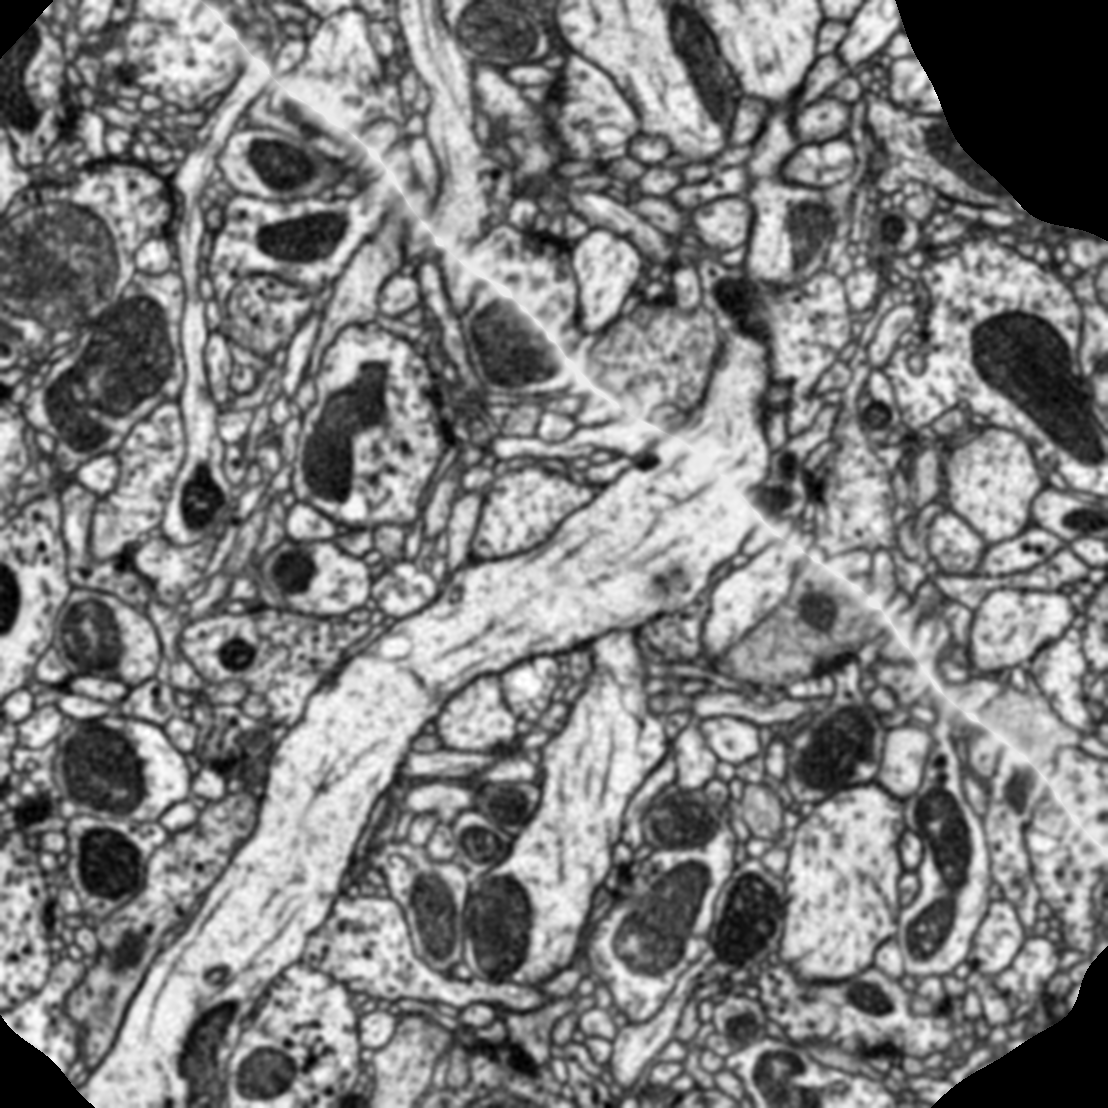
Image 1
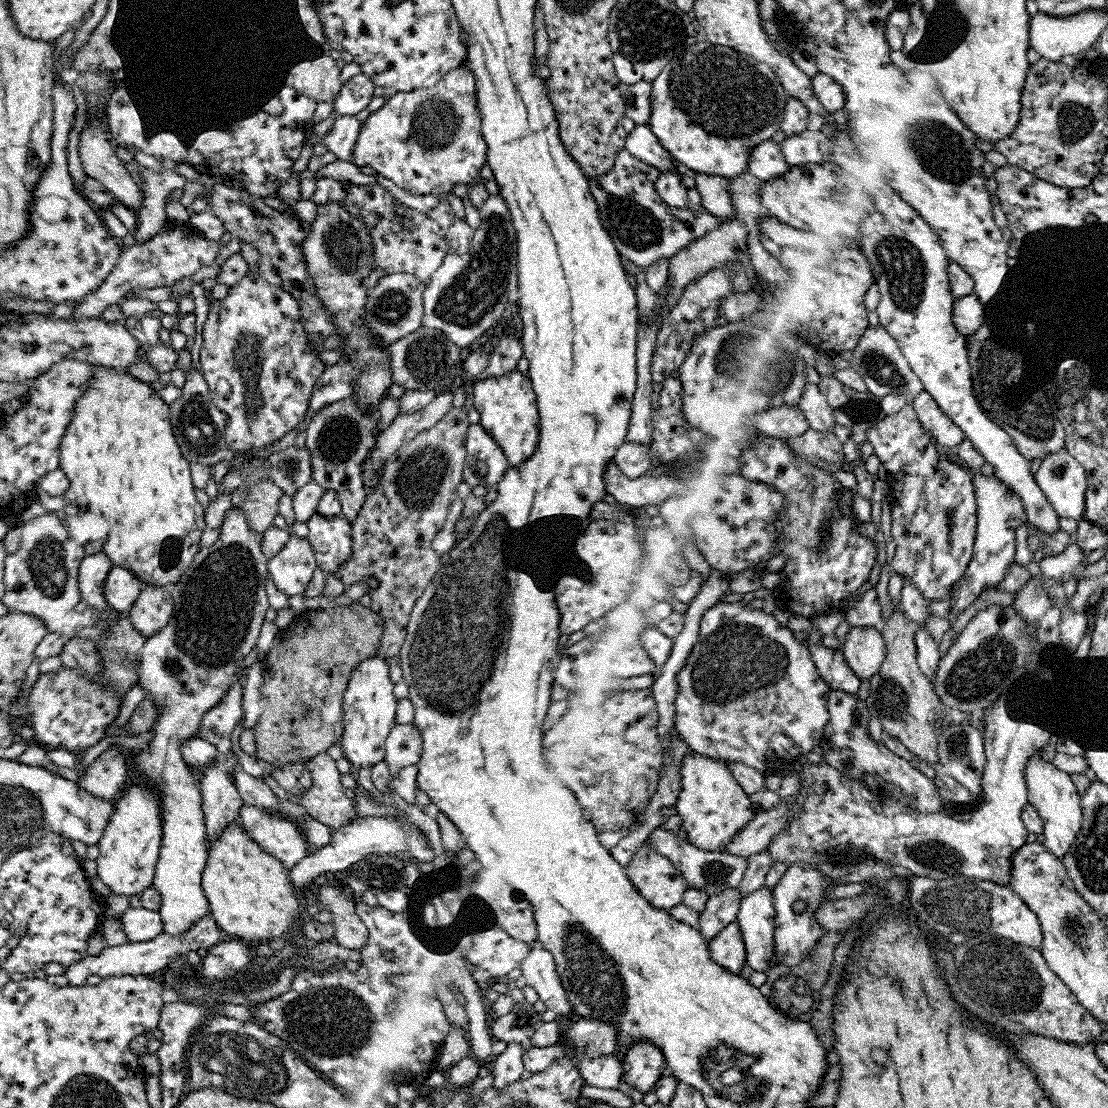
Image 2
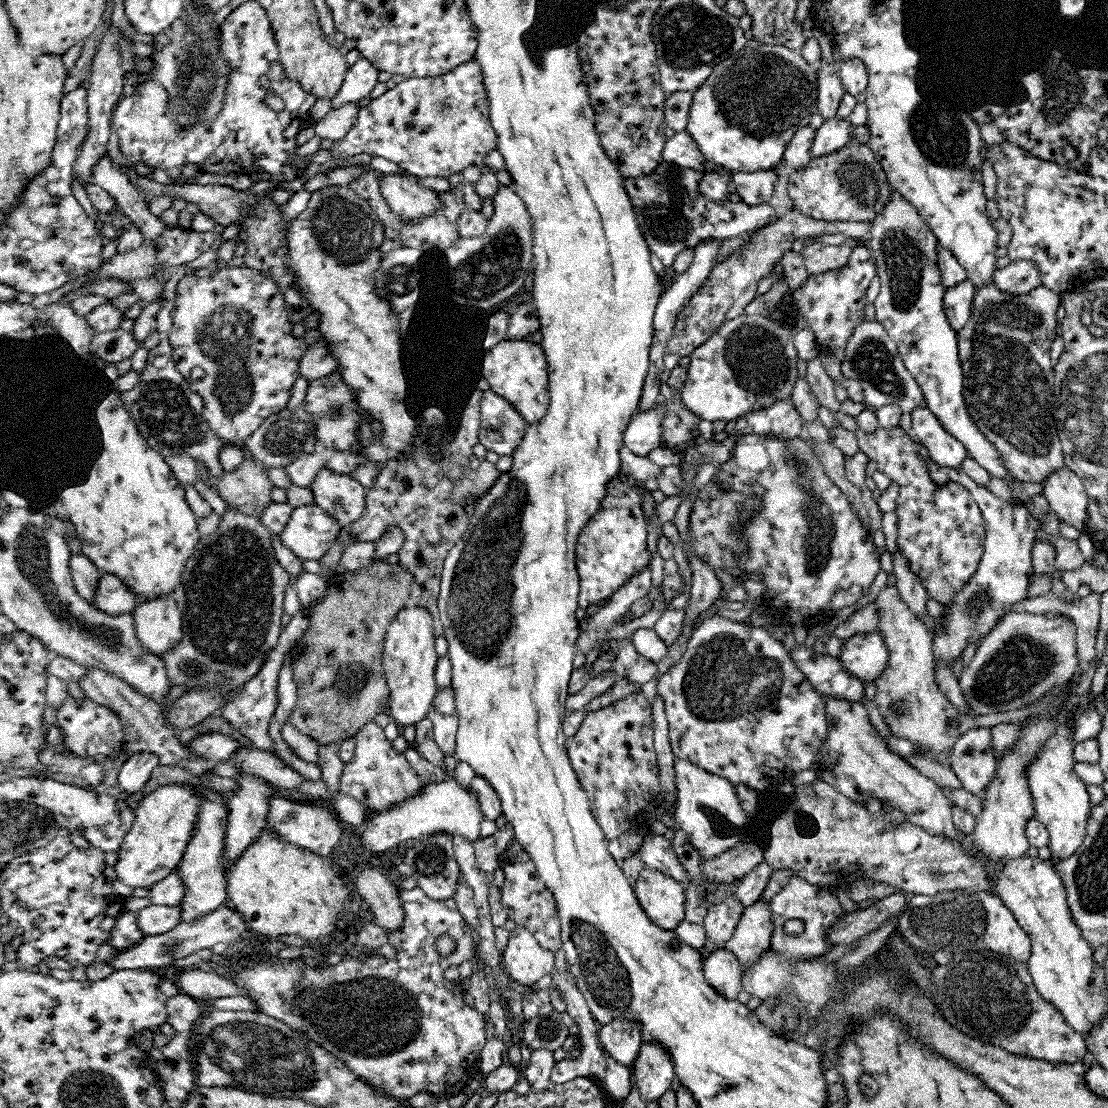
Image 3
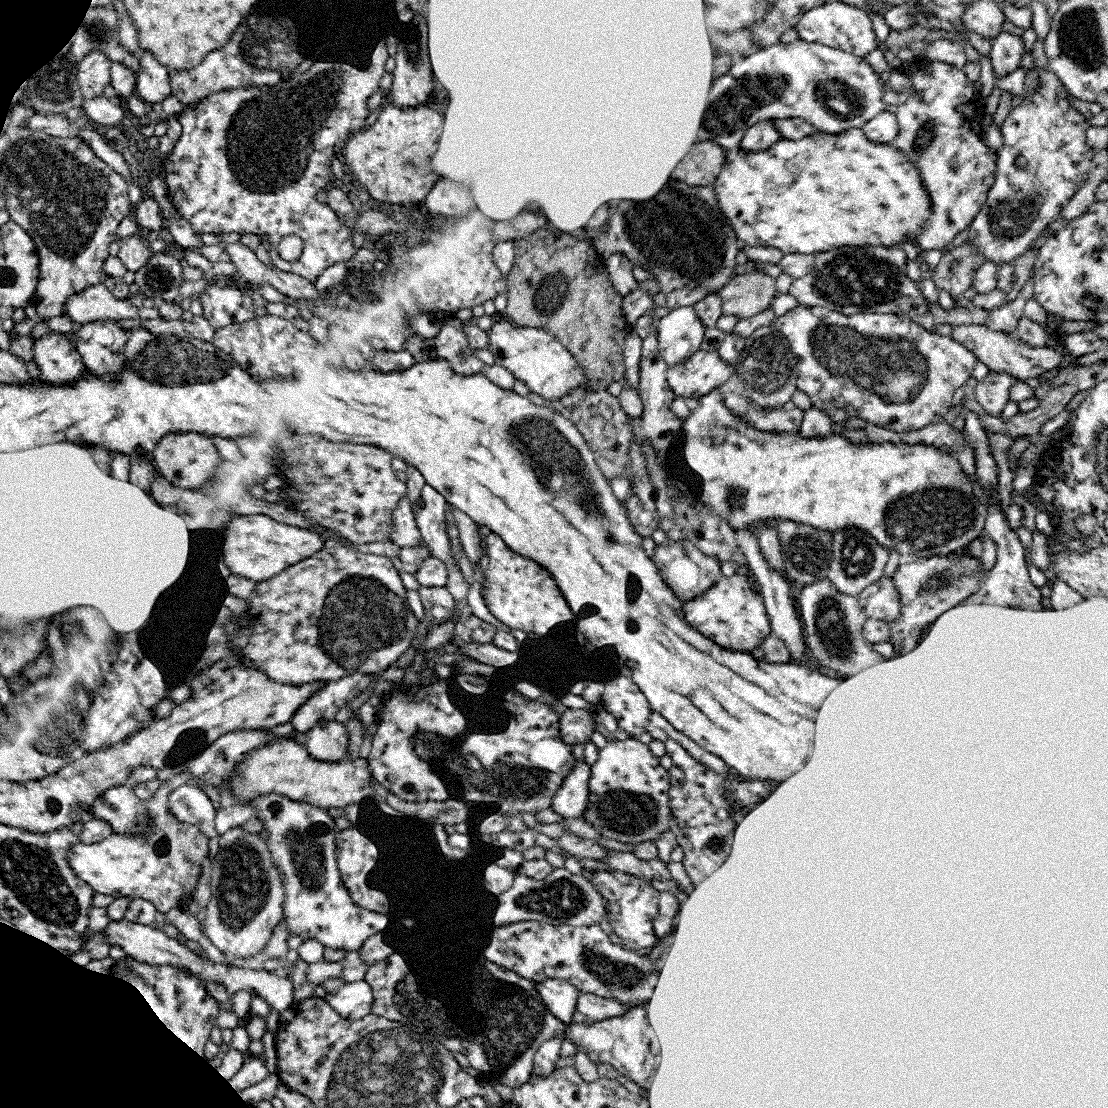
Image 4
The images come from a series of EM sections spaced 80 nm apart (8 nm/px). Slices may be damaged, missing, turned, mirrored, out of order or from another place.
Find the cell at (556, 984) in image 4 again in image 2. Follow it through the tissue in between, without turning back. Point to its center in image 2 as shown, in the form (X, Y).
(967, 311)

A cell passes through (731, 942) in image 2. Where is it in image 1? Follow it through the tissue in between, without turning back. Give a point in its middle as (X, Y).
(751, 114)

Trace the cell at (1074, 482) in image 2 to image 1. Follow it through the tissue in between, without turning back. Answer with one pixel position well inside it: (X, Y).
(155, 256)

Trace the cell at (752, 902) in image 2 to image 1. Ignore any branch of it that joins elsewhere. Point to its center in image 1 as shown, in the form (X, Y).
(650, 150)

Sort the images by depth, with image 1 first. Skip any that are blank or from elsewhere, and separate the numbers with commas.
1, 4, 3, 2

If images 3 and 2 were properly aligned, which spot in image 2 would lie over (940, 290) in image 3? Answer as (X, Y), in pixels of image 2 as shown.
(944, 294)

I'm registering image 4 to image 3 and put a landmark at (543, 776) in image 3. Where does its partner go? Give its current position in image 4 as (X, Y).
(372, 418)

